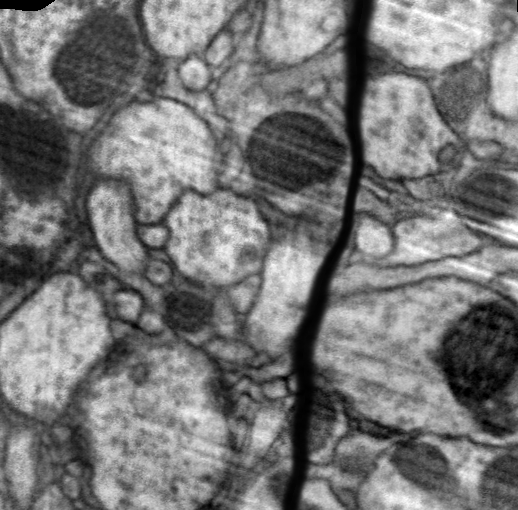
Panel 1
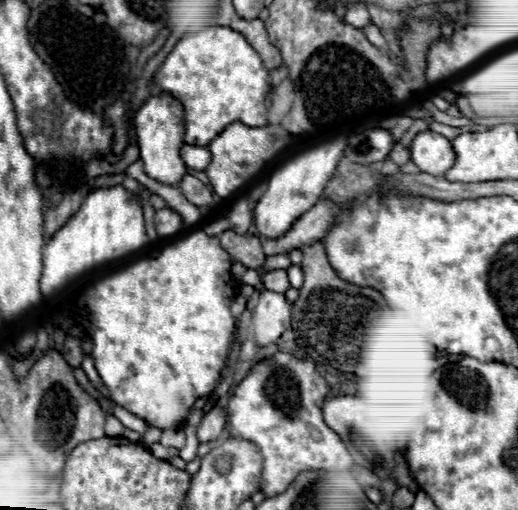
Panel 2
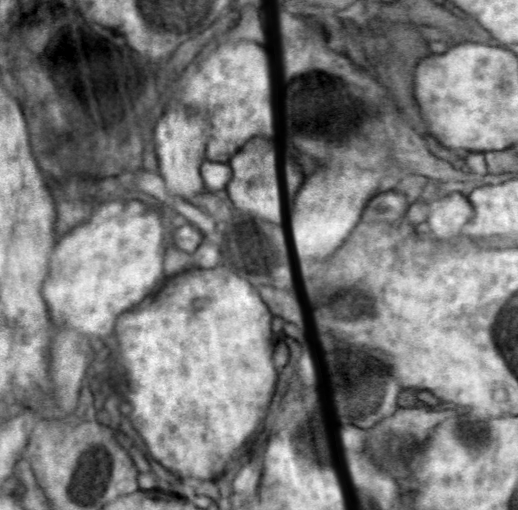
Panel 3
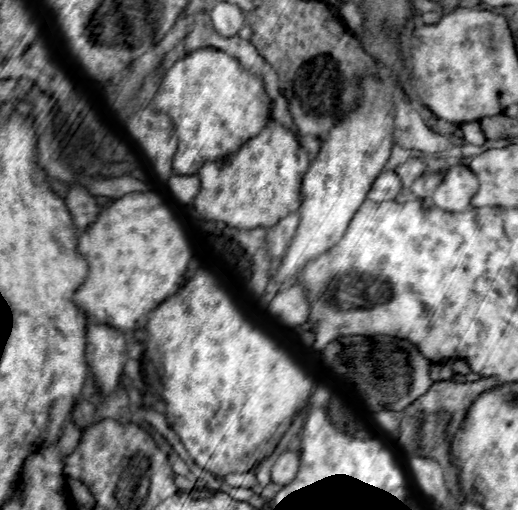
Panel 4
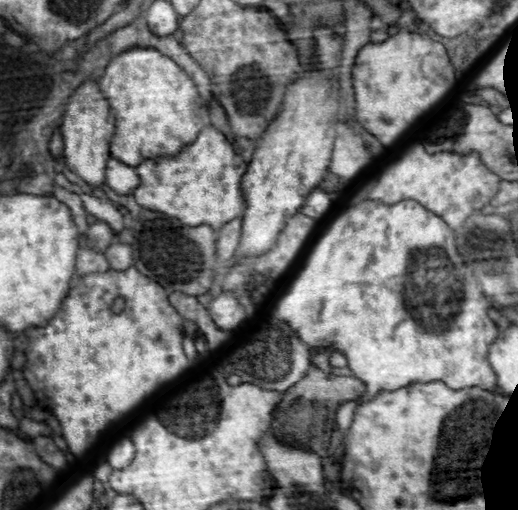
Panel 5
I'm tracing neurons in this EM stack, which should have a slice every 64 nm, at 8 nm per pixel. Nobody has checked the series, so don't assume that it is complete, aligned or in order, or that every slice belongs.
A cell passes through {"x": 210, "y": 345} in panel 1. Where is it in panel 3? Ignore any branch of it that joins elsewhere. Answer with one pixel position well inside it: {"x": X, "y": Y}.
{"x": 284, "y": 304}

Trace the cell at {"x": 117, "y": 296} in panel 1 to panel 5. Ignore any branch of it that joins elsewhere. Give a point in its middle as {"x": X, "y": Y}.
{"x": 101, "y": 235}

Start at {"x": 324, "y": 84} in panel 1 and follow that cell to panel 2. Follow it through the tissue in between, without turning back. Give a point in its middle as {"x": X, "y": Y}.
{"x": 357, "y": 16}

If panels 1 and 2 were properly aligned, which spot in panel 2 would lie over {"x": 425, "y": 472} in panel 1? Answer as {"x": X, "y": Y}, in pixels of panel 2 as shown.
{"x": 470, "y": 395}

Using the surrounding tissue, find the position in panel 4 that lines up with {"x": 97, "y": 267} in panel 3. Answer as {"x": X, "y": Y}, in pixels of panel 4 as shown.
{"x": 123, "y": 264}

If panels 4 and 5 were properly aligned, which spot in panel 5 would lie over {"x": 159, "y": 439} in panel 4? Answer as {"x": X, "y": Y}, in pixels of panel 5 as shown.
{"x": 50, "y": 452}

